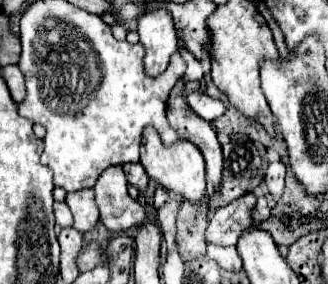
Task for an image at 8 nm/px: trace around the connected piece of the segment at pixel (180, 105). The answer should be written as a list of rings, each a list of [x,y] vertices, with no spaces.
[[[178,80],[174,90],[170,92],[168,106],[166,106],[166,118],[180,138],[190,140],[192,144],[200,148],[206,160],[206,190],[208,194],[214,194],[222,178],[222,148],[216,140],[216,132],[210,126],[210,122],[202,120],[188,106],[186,96],[184,96],[184,80]]]

